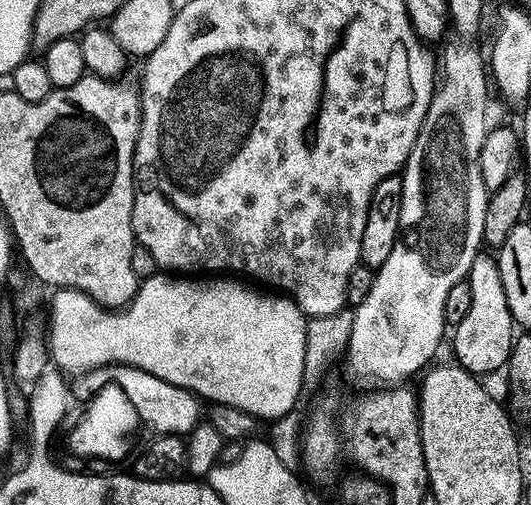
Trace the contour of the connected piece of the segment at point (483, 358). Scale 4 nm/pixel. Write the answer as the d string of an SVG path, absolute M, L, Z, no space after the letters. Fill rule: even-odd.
M482 252L475 256L467 281L471 290L471 308L452 331L453 354L462 368L486 376L508 363L515 341L515 323L511 308L507 308L507 288L503 288L503 276L492 253Z

